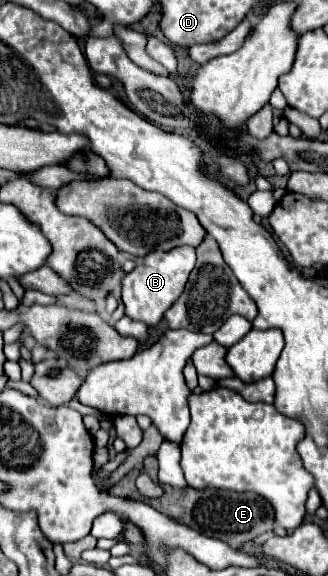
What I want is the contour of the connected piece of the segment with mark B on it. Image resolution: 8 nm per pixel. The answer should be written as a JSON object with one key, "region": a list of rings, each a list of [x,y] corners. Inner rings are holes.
{"region":[[[174,247],[170,251],[156,251],[142,257],[136,267],[122,279],[122,301],[126,305],[126,315],[142,321],[146,325],[156,325],[166,309],[180,297],[184,285],[188,281],[190,271],[196,263],[196,249],[194,247]]]}

